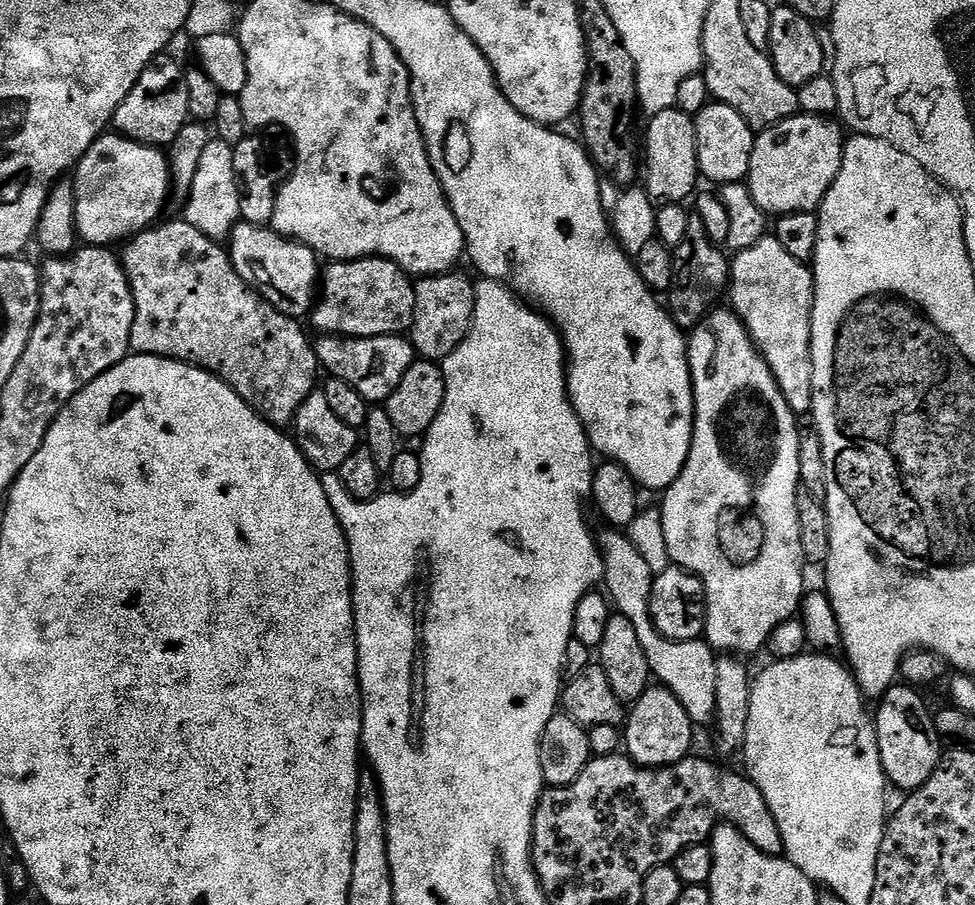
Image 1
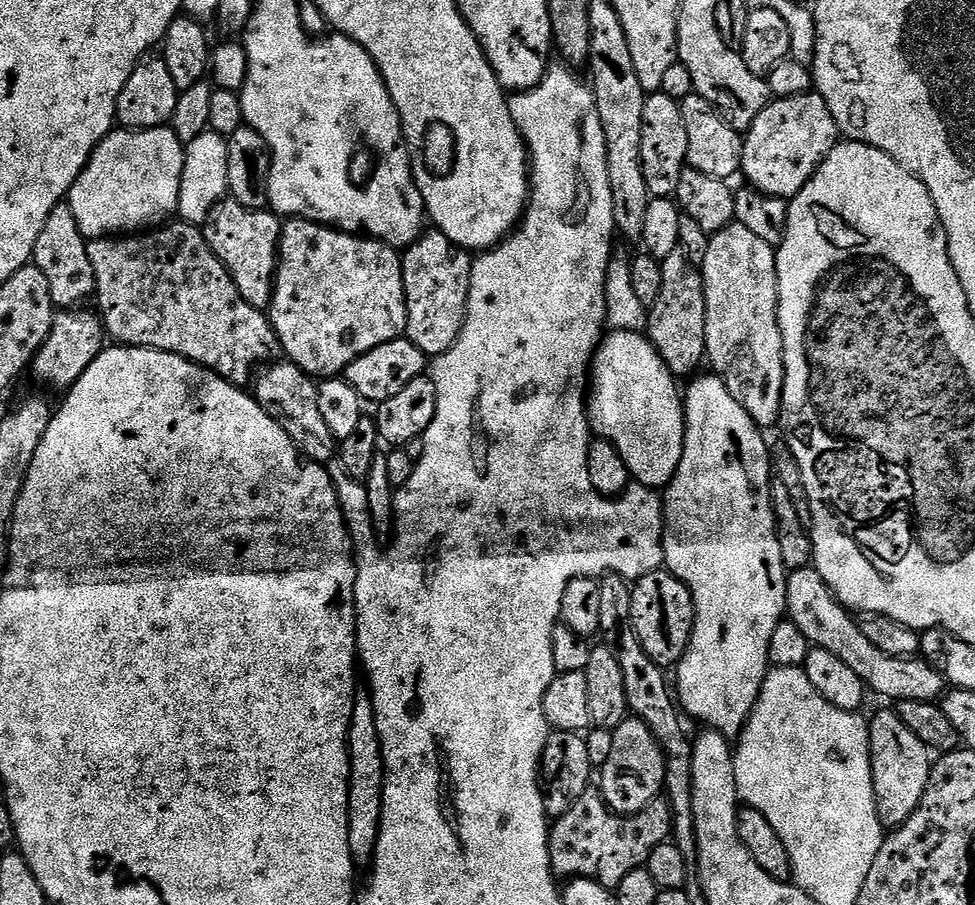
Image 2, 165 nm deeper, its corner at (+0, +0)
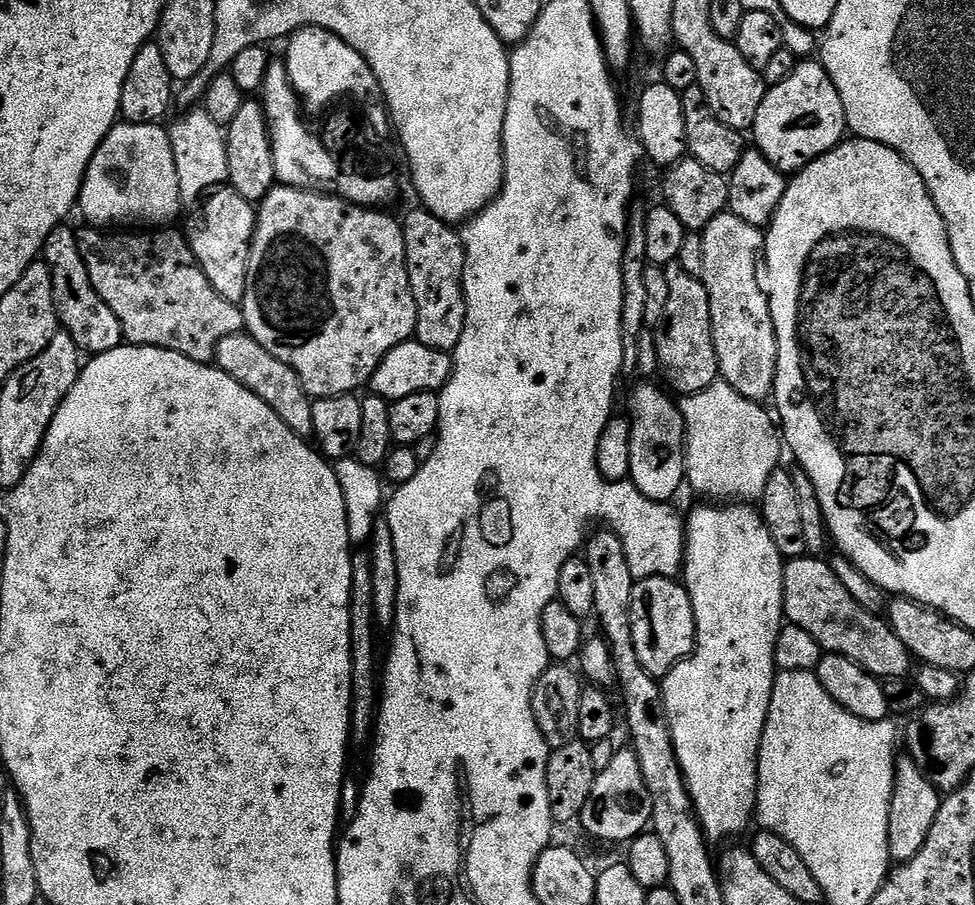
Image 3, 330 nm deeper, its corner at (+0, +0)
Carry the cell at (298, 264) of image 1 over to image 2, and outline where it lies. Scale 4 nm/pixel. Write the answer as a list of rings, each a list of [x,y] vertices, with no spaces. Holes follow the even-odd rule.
[[[225,198],[214,206],[202,231],[208,240],[208,245],[223,262],[224,269],[238,286],[242,298],[255,308],[267,309],[272,303],[282,231],[281,217],[271,210],[247,208],[237,200]]]

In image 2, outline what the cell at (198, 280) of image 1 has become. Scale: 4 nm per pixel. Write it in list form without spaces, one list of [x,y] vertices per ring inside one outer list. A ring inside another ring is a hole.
[[[172,222],[167,226],[160,226],[155,230],[145,231],[143,234],[124,234],[119,238],[88,240],[88,257],[94,266],[94,274],[96,275],[94,296],[95,299],[100,299],[101,309],[99,308],[99,311],[102,313],[102,323],[107,335],[111,339],[113,336],[116,339],[113,341],[117,345],[130,348],[153,348],[159,352],[173,352],[175,356],[184,356],[188,360],[191,360],[193,364],[207,368],[209,372],[215,372],[216,375],[224,377],[229,384],[237,386],[247,385],[247,380],[250,379],[249,381],[251,381],[253,379],[257,369],[267,365],[273,359],[271,356],[275,352],[279,353],[281,351],[280,339],[276,337],[276,332],[272,328],[271,319],[261,309],[255,308],[253,304],[246,302],[242,298],[238,286],[232,281],[232,276],[224,269],[223,262],[214,254],[214,250],[208,245],[208,240],[204,236],[203,231],[197,225]]]

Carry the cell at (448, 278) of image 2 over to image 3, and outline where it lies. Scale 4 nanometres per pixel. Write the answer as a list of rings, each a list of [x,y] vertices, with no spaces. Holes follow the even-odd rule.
[[[416,206],[413,212],[402,216],[404,241],[406,242],[406,266],[410,274],[410,290],[414,290],[414,302],[418,310],[415,339],[421,340],[434,350],[451,353],[462,338],[466,326],[466,298],[464,297],[464,243],[453,225],[430,214],[423,206]]]

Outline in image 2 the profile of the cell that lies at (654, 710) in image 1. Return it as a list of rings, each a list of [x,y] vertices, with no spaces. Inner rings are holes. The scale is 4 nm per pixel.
[[[625,718],[612,732],[610,758],[599,765],[598,791],[613,812],[622,816],[634,816],[657,803],[656,795],[659,792],[661,795],[664,788],[665,767],[664,752],[653,738],[651,730],[641,720]]]

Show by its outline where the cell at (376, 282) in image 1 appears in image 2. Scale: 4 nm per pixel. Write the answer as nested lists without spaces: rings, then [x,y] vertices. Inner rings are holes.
[[[292,218],[283,225],[280,233],[280,246],[278,249],[278,263],[272,289],[272,303],[270,305],[270,319],[276,337],[280,339],[283,355],[291,363],[297,364],[300,369],[313,378],[336,378],[349,368],[362,354],[374,350],[374,346],[382,346],[391,340],[401,339],[408,330],[408,303],[404,293],[404,279],[402,278],[402,256],[395,248],[384,244],[381,240],[365,238],[360,234],[342,232],[326,224],[317,224],[315,220],[301,220]]]

